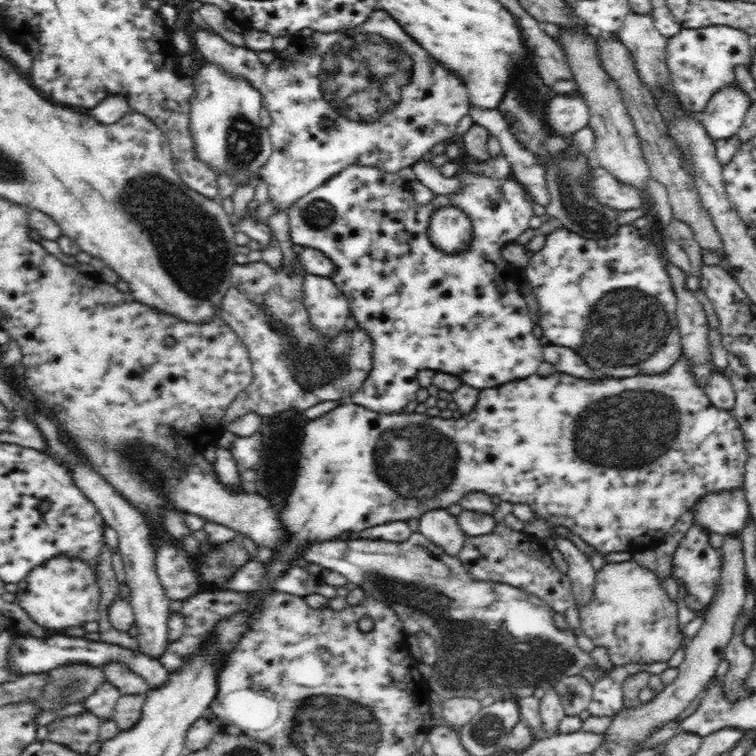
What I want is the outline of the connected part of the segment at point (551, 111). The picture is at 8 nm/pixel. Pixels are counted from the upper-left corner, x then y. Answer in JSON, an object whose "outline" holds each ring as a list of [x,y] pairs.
{"outline":[[[580,92],[576,95],[556,95],[545,110],[546,126],[562,138],[576,138],[581,129],[589,126],[588,104]]]}

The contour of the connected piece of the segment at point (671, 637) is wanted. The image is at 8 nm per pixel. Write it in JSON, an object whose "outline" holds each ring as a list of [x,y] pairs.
{"outline":[[[634,561],[620,564],[607,563],[594,576],[594,598],[584,609],[580,609],[582,632],[592,640],[594,646],[606,648],[614,667],[624,664],[654,664],[668,662],[682,644],[682,630],[678,626],[676,600],[672,600],[661,586],[661,581],[654,572]]]}

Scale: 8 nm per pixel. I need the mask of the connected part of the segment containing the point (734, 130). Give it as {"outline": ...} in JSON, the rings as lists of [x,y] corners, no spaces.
{"outline":[[[726,86],[710,98],[701,113],[694,116],[707,131],[708,137],[719,144],[738,134],[752,105],[748,94],[740,86]]]}

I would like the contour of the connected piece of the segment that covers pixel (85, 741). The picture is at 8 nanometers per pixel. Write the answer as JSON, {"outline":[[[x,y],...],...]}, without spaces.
{"outline":[[[89,711],[75,717],[58,717],[47,726],[47,739],[86,753],[90,744],[99,740],[101,722],[101,718]]]}

